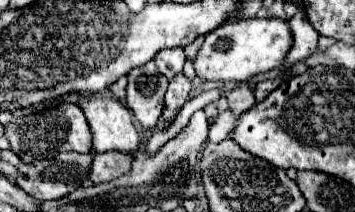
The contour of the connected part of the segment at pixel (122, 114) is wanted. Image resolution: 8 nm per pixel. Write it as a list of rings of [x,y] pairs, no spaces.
[[[91,95],[79,97],[79,107],[83,109],[91,131],[93,149],[97,153],[119,151],[125,155],[135,155],[139,149],[139,133],[133,125],[131,111],[115,99]]]

